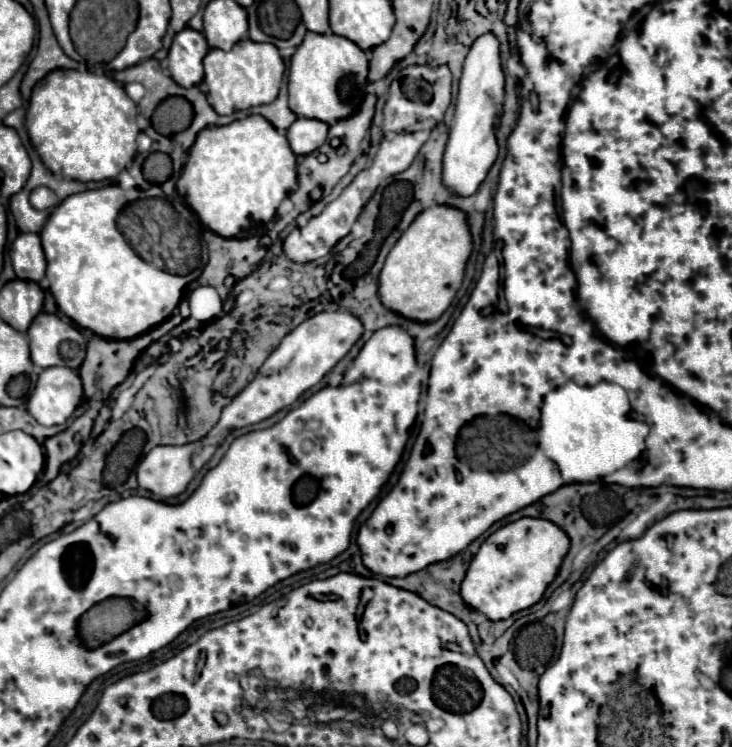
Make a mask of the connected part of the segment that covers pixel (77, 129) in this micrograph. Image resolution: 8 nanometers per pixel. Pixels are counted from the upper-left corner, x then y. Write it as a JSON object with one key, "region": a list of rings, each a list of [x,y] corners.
{"region":[[[55,70],[31,94],[25,126],[45,166],[63,178],[81,182],[109,180],[125,170],[137,150],[137,104],[125,94],[123,84],[105,74]]]}

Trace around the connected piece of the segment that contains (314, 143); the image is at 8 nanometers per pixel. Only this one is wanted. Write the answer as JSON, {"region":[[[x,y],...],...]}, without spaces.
{"region":[[[297,118],[287,128],[287,140],[295,154],[305,156],[305,154],[321,148],[327,142],[327,132],[329,132],[329,126],[323,124],[321,120]]]}

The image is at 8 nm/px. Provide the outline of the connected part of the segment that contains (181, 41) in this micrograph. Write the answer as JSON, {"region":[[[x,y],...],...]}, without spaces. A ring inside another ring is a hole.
{"region":[[[193,28],[177,32],[167,56],[167,70],[171,78],[183,88],[197,86],[203,80],[203,58],[207,52],[209,46],[201,32]]]}

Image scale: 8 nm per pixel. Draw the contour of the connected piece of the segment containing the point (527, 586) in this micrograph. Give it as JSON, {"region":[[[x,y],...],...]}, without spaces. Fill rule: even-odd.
{"region":[[[521,518],[517,522],[511,522],[503,528],[499,528],[497,532],[493,532],[479,548],[479,552],[475,554],[467,576],[461,584],[461,598],[463,602],[481,612],[483,616],[487,616],[489,620],[507,620],[511,614],[531,608],[535,602],[541,600],[545,588],[549,586],[549,582],[555,578],[565,554],[569,550],[569,538],[567,534],[555,526],[549,520],[541,520],[541,518]]]}

